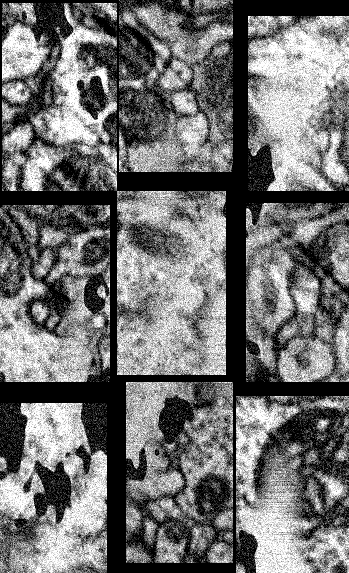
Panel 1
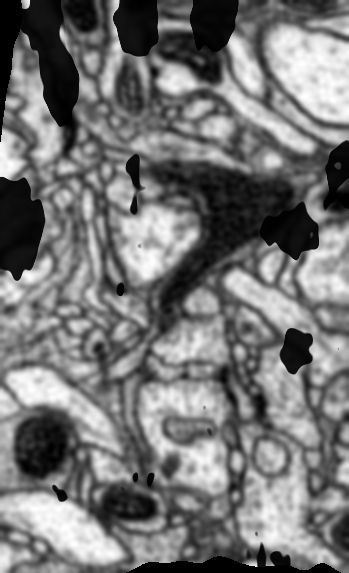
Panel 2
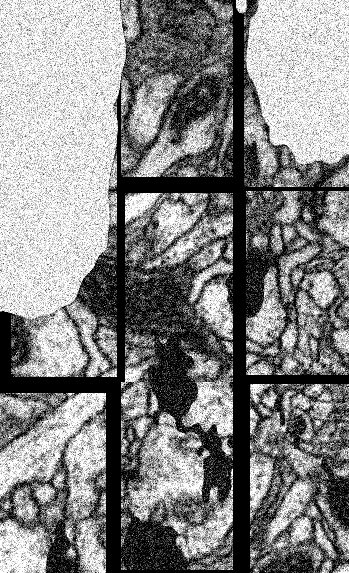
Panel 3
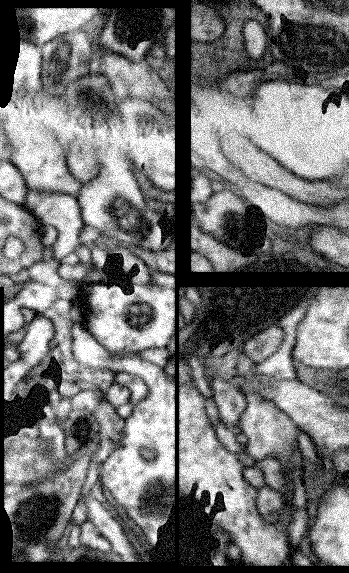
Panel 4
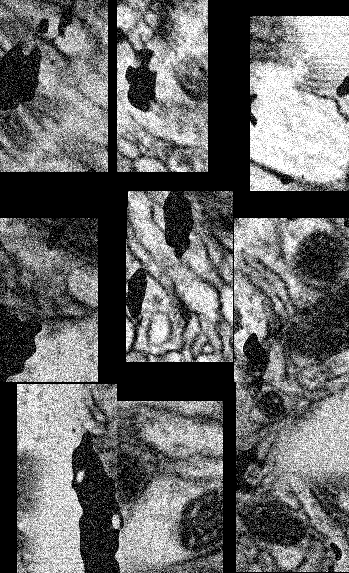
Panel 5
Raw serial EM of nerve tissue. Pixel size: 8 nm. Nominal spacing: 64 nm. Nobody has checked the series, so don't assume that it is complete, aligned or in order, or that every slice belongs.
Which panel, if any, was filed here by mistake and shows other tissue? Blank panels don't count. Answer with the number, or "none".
1

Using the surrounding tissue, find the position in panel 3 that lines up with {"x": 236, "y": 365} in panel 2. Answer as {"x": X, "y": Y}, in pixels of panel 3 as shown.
{"x": 144, "y": 439}

